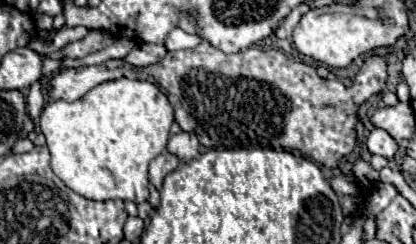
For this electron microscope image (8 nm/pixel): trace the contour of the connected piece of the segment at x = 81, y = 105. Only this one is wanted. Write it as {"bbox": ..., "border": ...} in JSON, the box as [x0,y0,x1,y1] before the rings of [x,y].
{"bbox":[40,77,172,205],"border":[[[126,77],[96,85],[74,103],[50,101],[40,115],[40,129],[52,155],[52,171],[74,193],[92,201],[122,199],[134,201],[136,205],[148,199],[148,163],[166,149],[172,123],[172,105],[166,95],[154,83],[132,81]]]}

